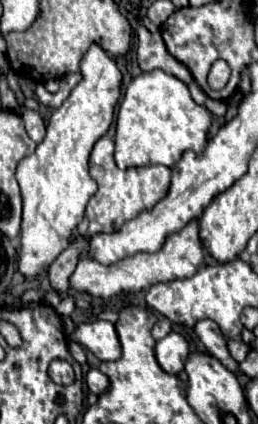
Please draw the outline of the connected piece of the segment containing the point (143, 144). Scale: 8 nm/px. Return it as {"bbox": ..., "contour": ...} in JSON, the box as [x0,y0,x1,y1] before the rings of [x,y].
{"bbox":[115,69,211,169],"contour":[[[159,69],[141,73],[131,81],[125,91],[123,103],[119,105],[115,161],[121,169],[145,165],[173,167],[185,151],[203,151],[203,147],[207,145],[209,127],[211,113],[207,111],[207,107],[197,105],[191,99],[185,83]]]}

